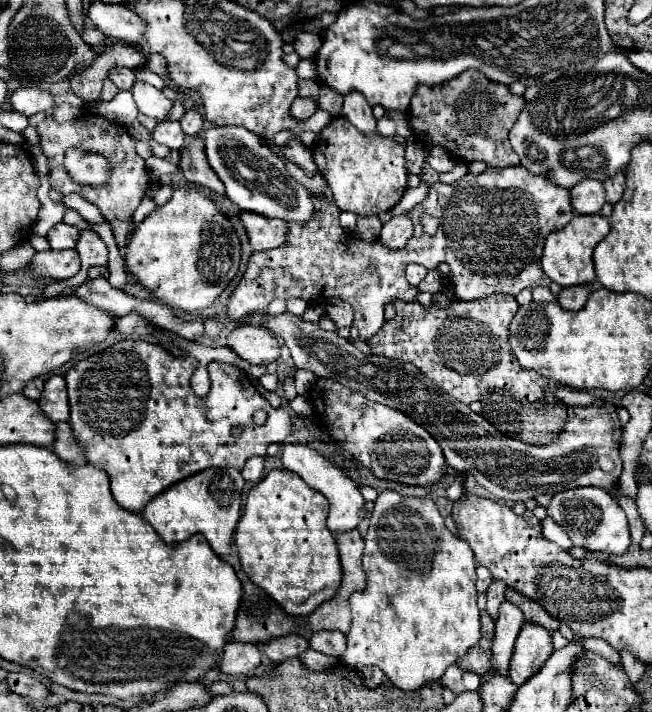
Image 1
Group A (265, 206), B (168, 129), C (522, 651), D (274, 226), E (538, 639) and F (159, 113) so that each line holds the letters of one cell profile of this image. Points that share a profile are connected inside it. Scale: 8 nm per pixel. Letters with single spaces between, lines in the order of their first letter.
A
B
C E
D
F

